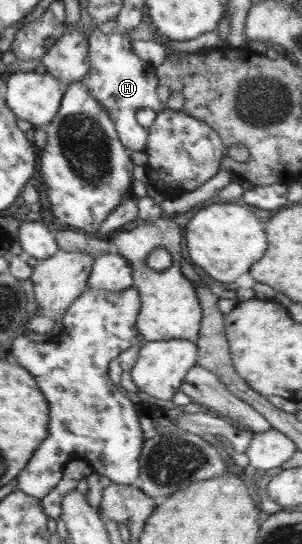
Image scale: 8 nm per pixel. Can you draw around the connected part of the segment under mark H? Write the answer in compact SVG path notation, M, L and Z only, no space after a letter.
M94 27L89 37L88 59L90 70L82 83L88 92L106 109L111 123L115 126L122 145L132 151L145 151L148 141L148 128L142 127L136 120L136 113L142 109L152 109L156 113L164 105L159 99L158 77L155 68L136 55L130 38L122 34L104 34Z

